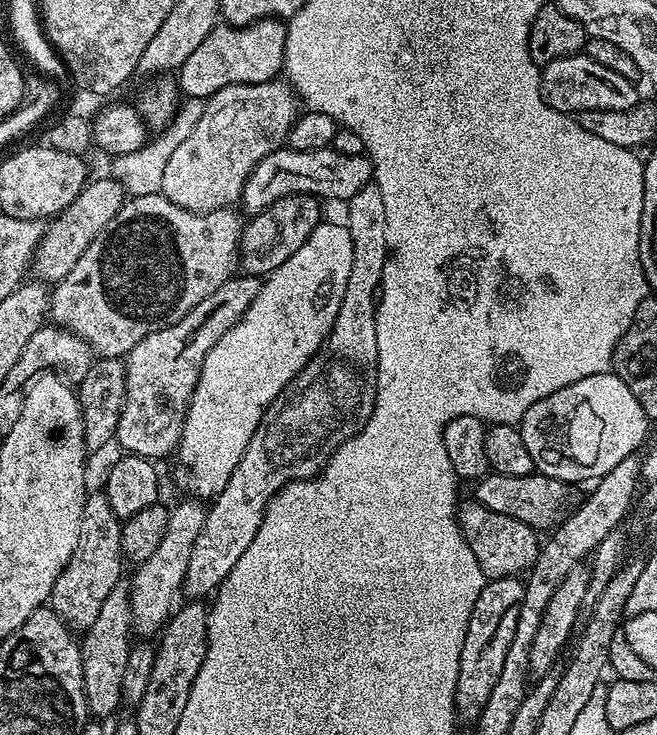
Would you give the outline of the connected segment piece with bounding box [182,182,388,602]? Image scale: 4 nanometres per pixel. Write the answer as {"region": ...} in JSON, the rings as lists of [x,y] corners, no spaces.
{"region":[[[375,182],[362,186],[362,190],[358,190],[358,194],[354,194],[346,201],[346,208],[348,208],[346,227],[354,246],[354,262],[350,266],[350,282],[346,282],[346,294],[342,294],[342,306],[338,306],[338,318],[334,318],[334,326],[330,330],[330,334],[324,339],[323,346],[316,351],[310,363],[280,391],[278,398],[274,398],[274,402],[262,414],[262,422],[258,422],[258,430],[254,430],[254,434],[250,438],[250,446],[246,446],[246,454],[242,454],[242,462],[238,462],[238,466],[234,466],[234,474],[230,474],[224,489],[207,505],[202,534],[198,534],[198,542],[194,542],[194,550],[190,553],[190,560],[186,562],[186,574],[182,583],[183,595],[188,595],[185,597],[189,601],[200,602],[211,597],[226,578],[226,574],[230,574],[230,570],[234,570],[234,562],[238,562],[238,558],[242,558],[242,554],[246,554],[246,546],[250,546],[250,542],[254,542],[254,534],[258,534],[258,526],[262,526],[264,507],[269,504],[272,497],[277,496],[280,489],[285,484],[291,484],[293,480],[310,480],[319,476],[324,470],[325,461],[336,451],[336,447],[339,444],[345,444],[351,436],[356,435],[372,413],[372,407],[376,401],[376,301],[380,291],[380,279],[384,273],[384,264],[388,261],[386,210],[382,207],[382,194]]]}

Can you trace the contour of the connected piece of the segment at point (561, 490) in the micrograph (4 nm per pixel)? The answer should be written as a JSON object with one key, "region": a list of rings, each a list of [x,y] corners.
{"region":[[[492,472],[475,481],[474,499],[482,506],[494,510],[498,514],[506,514],[510,518],[518,518],[518,522],[526,522],[537,530],[551,530],[568,515],[572,500],[571,483],[533,474],[531,476],[503,476]]]}

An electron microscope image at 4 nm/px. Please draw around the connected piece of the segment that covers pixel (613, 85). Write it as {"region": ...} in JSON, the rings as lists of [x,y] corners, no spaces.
{"region":[[[577,54],[574,56],[567,56],[566,58],[558,58],[554,62],[543,65],[542,71],[540,73],[540,92],[544,95],[545,102],[548,103],[549,108],[556,108],[560,112],[565,114],[579,114],[585,112],[587,108],[590,110],[630,110],[638,103],[638,96],[636,96],[637,85],[633,81],[622,78],[622,74],[614,74],[614,70],[606,70],[606,66],[598,66],[598,62],[594,62],[583,54]]]}

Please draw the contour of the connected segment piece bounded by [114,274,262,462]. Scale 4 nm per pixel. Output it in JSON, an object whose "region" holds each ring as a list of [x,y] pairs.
{"region":[[[233,275],[210,298],[202,298],[190,314],[162,330],[154,330],[154,334],[146,334],[138,346],[130,349],[124,360],[126,398],[114,437],[125,453],[146,456],[153,462],[159,461],[159,456],[175,453],[206,354],[242,318],[261,283],[259,276]]]}

